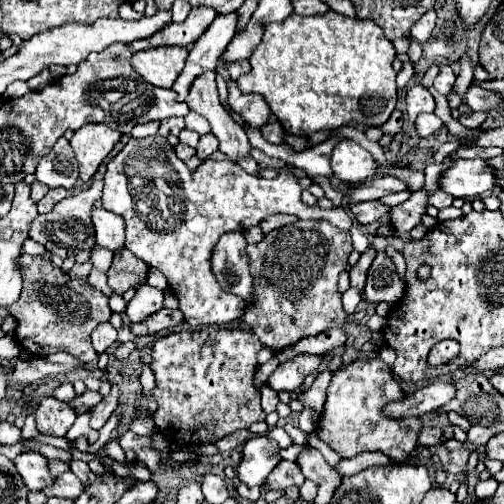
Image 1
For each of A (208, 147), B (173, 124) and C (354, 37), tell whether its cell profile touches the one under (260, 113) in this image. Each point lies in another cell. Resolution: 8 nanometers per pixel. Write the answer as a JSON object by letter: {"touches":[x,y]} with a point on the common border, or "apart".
{"A":"apart","B":"apart","C":{"touches":[255,93]}}

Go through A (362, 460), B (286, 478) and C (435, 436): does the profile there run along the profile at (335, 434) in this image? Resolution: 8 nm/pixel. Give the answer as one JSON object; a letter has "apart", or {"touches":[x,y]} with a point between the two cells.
{"A":{"touches":[372,451]},"B":"apart","C":{"touches":[418,433]}}

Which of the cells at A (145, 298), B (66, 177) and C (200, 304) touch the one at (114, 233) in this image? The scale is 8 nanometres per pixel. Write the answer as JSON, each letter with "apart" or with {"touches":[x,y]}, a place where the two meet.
{"A":"apart","B":"apart","C":{"touches":[122,217]}}

